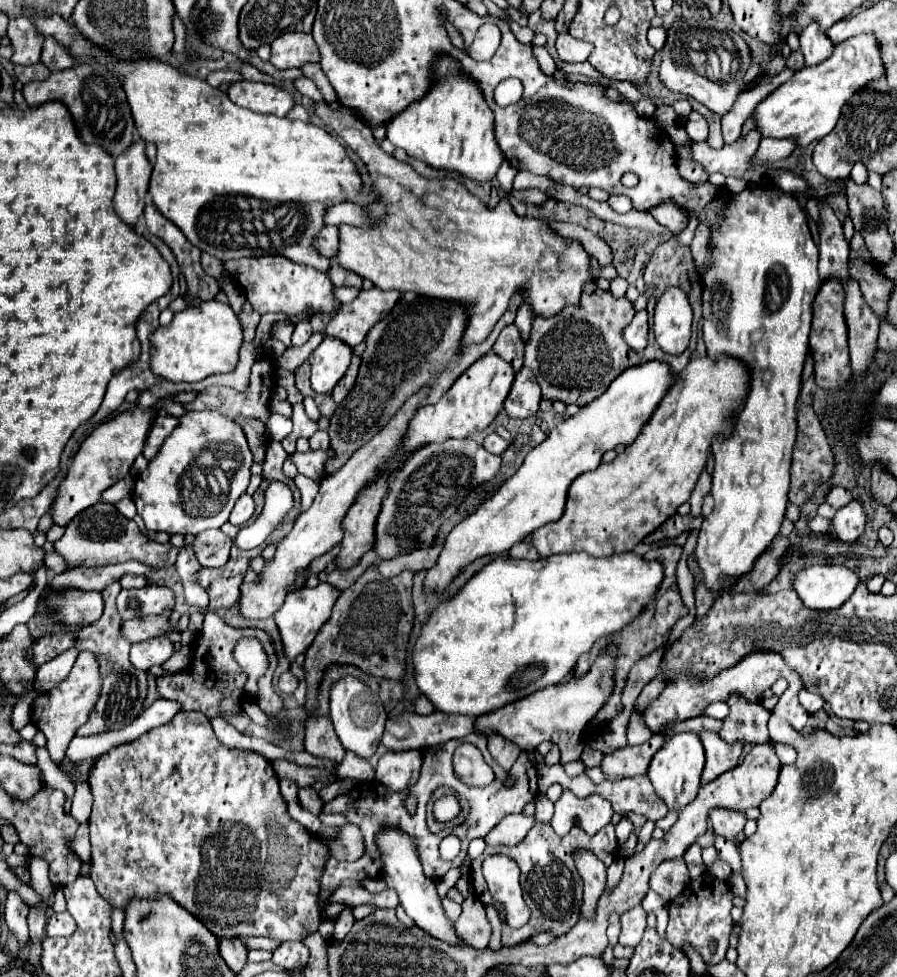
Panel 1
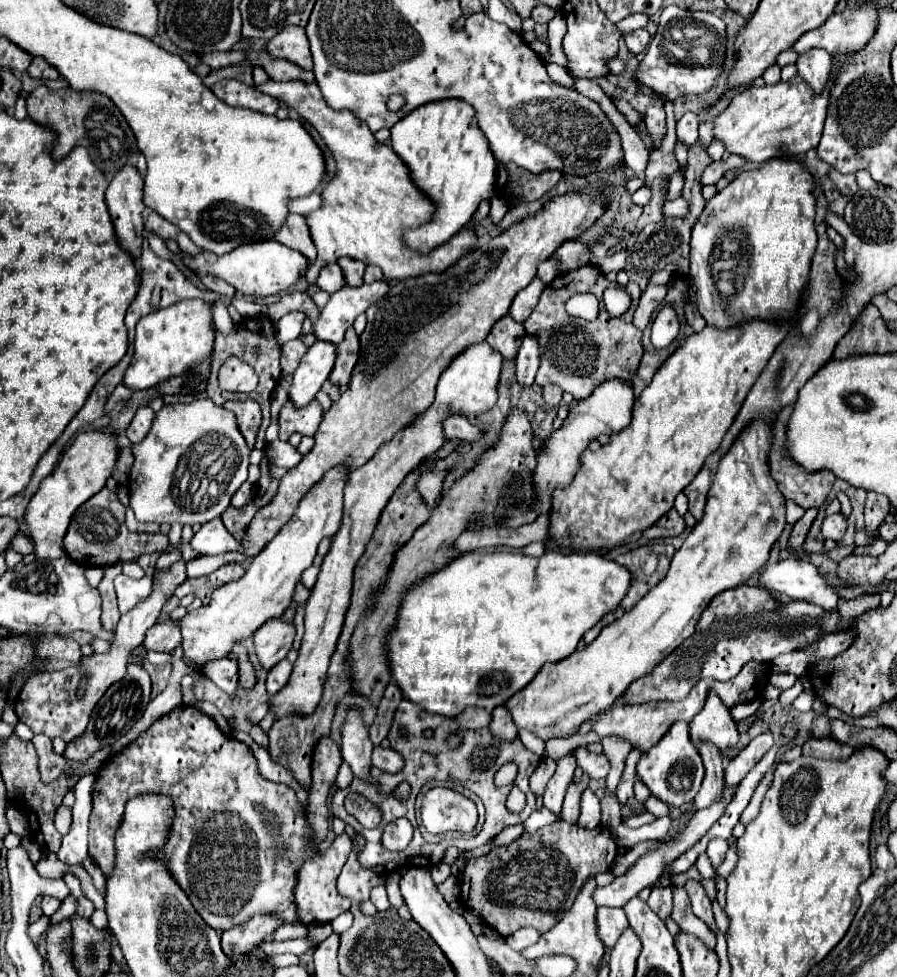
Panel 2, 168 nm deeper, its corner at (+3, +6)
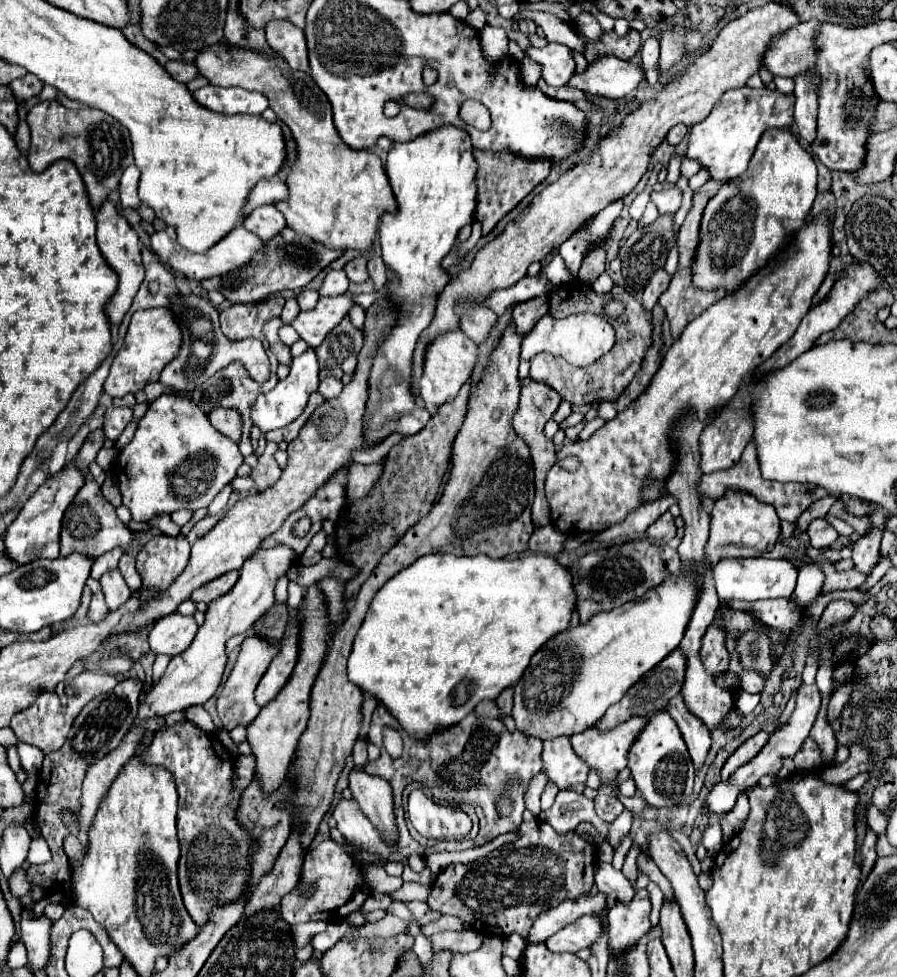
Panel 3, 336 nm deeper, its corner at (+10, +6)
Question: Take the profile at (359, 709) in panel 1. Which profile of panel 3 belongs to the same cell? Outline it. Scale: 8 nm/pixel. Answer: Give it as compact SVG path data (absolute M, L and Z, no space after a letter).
M364 771L350 773L350 789L360 805L360 811L370 819L382 841L388 845L398 843L398 827L394 819L392 789L382 777Z

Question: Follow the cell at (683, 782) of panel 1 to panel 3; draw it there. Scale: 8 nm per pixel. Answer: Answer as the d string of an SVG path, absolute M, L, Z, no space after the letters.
M656 711L650 715L644 729L638 733L636 741L628 751L628 769L636 781L636 789L644 801L652 807L678 807L690 801L694 767L688 755L686 743L678 731L678 725L668 711Z

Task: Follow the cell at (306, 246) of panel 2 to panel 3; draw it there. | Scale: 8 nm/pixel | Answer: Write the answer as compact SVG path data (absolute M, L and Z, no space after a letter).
M262 205L254 209L248 215L248 221L244 219L242 225L248 227L248 231L256 233L262 241L266 241L266 239L272 239L278 231L282 231L286 227L286 221L274 205Z

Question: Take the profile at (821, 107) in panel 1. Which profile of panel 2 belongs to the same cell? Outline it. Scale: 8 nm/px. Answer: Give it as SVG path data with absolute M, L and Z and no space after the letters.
M847 51L833 57L833 67L829 81L821 93L815 93L809 83L795 75L789 81L779 81L775 85L763 85L763 87L751 87L745 93L733 97L729 107L717 117L715 121L715 137L721 139L727 147L727 151L735 155L743 155L745 159L753 163L763 163L775 157L795 157L803 155L809 149L817 147L823 123L827 117L827 105L829 105L829 93L835 85L835 79L839 71L855 57L857 51Z

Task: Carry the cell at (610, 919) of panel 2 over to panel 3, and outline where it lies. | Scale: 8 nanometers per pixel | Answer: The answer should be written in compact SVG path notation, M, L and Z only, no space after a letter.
M584 915L582 919L570 923L570 927L564 927L562 931L554 933L550 939L546 939L546 947L554 953L564 951L580 951L584 947L590 947L594 939L598 939L598 933L602 933L602 921L598 915Z

